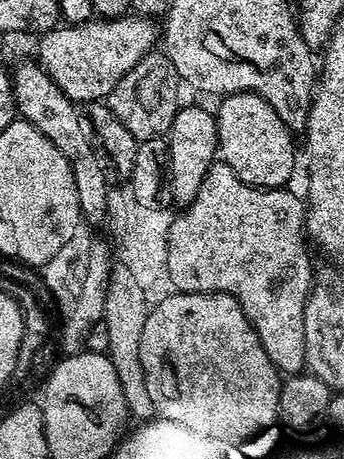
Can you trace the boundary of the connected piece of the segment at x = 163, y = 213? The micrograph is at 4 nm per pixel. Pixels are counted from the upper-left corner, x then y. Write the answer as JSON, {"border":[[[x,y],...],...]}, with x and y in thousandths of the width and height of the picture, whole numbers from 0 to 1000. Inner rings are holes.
{"border":[[[355,407],[343,420],[340,414],[320,418],[317,425],[311,492],[317,490],[320,503],[328,505],[323,525],[334,540],[337,566],[363,577],[369,590],[381,590],[381,599],[392,599],[404,627],[416,632],[416,643],[427,643],[439,660],[485,651],[491,641],[506,636],[497,599],[485,590],[485,529],[491,527],[497,464],[468,453],[456,447],[407,447],[384,412],[372,407]]]}

